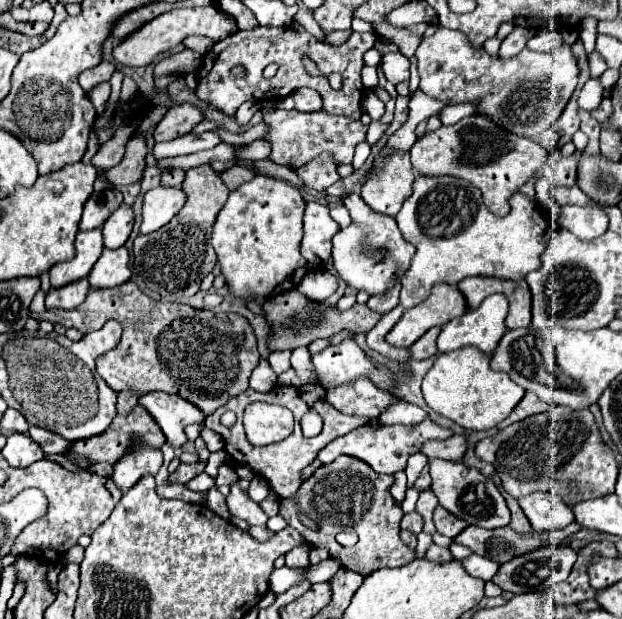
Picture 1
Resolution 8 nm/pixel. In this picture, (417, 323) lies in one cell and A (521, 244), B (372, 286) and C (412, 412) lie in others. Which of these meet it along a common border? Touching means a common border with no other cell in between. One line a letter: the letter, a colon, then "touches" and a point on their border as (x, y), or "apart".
A: touches (430, 293)
B: apart
C: apart

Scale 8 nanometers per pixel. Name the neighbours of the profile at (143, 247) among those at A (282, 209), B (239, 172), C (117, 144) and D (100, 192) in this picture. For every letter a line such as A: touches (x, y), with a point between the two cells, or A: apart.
A: touches (212, 226)
B: touches (224, 182)
C: apart
D: apart

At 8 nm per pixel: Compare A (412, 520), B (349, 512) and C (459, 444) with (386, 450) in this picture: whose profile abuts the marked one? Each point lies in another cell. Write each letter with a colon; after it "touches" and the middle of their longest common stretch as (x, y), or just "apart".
A: apart
B: touches (361, 460)
C: touches (434, 438)

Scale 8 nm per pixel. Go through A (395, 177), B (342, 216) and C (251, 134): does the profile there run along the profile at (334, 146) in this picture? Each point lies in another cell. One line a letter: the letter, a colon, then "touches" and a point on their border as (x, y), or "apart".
A: apart
B: apart
C: touches (268, 127)

